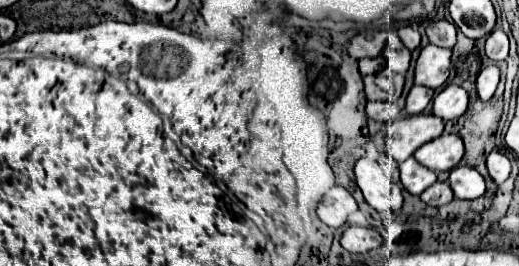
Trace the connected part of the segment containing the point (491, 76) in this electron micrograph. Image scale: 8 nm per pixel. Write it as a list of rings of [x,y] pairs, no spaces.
[[[487,65],[481,69],[479,77],[477,77],[477,91],[479,91],[479,97],[483,101],[491,99],[495,89],[497,89],[497,83],[499,83],[499,67],[497,65]]]

